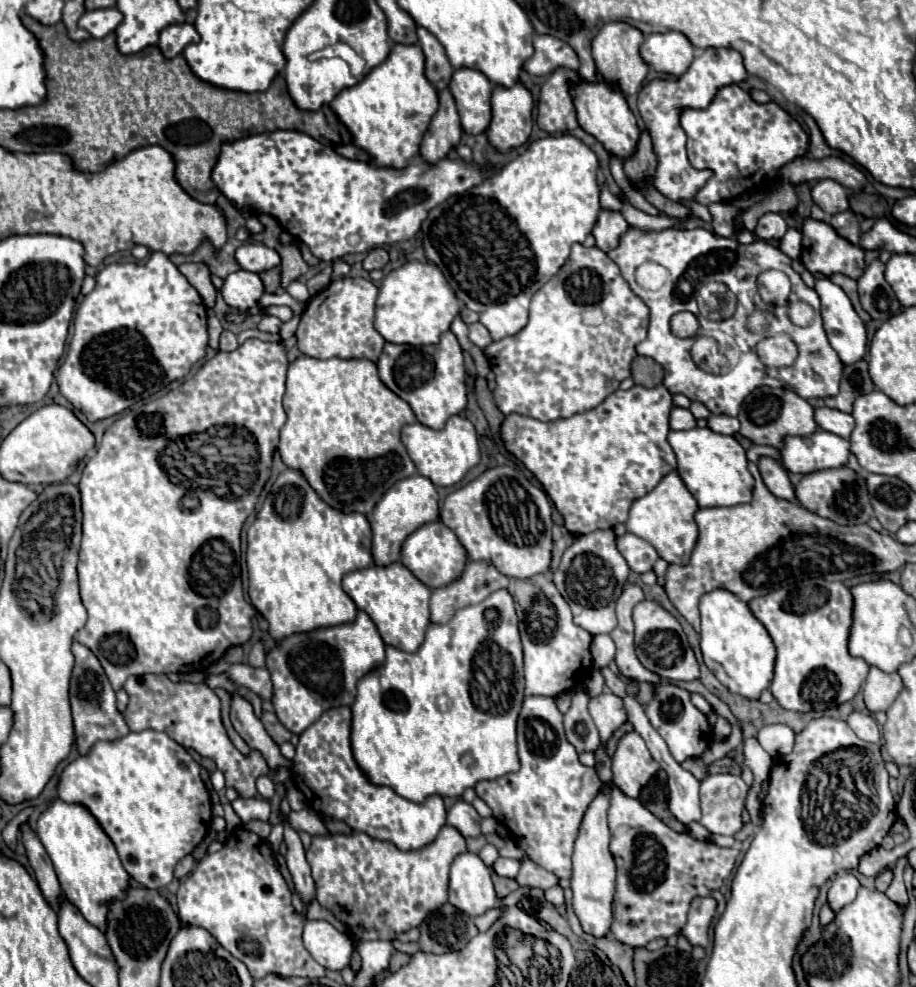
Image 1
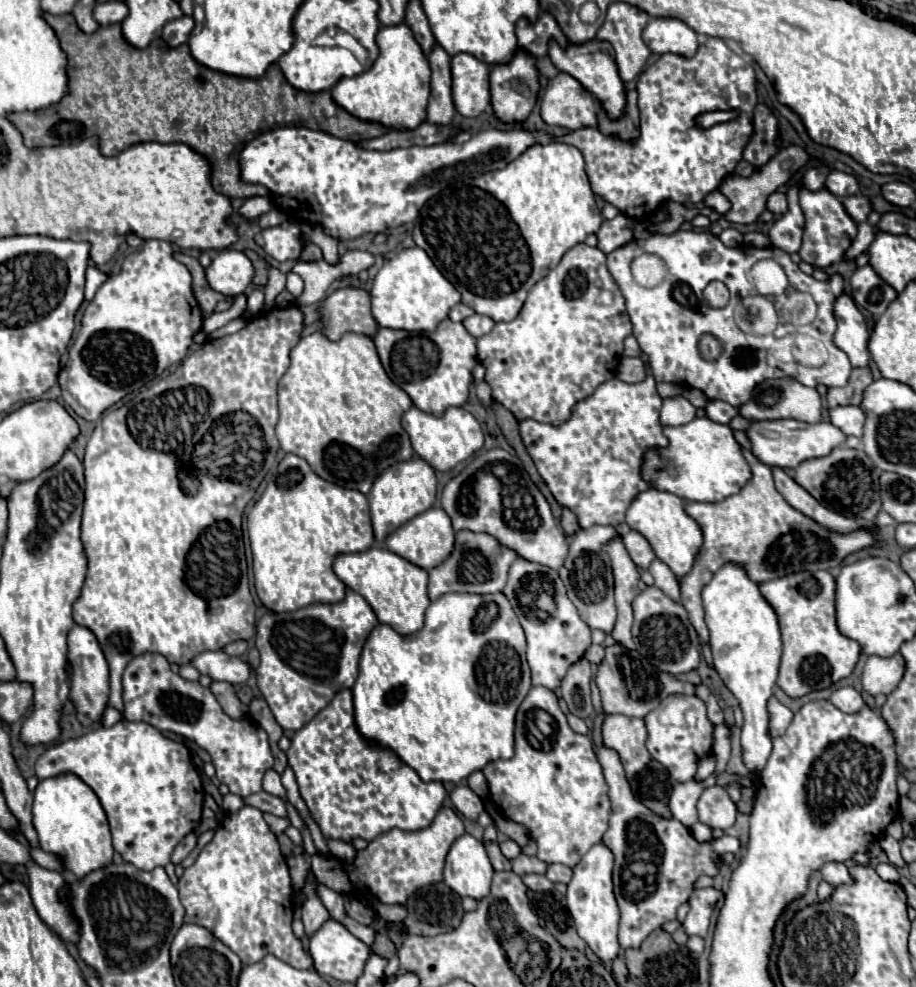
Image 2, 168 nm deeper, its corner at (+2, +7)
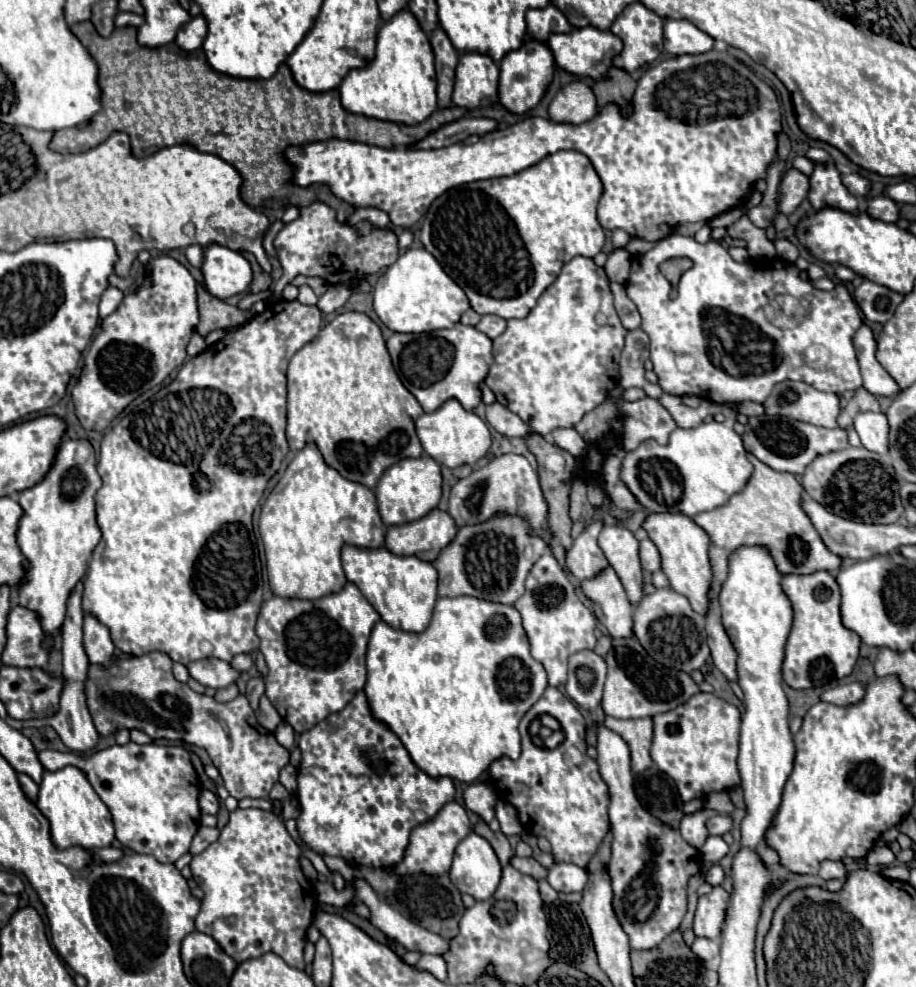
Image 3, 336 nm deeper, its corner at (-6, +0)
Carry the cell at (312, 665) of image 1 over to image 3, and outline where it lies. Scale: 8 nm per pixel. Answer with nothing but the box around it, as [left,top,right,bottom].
[256,582,380,732]

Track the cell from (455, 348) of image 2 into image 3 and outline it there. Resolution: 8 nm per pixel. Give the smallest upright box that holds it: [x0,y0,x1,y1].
[386,324,494,412]

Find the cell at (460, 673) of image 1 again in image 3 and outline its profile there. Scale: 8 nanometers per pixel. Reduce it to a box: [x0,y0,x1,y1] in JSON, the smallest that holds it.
[368,596,548,782]

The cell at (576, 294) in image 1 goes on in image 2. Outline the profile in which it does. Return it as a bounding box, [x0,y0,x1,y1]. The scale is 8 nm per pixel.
[476,243,632,425]

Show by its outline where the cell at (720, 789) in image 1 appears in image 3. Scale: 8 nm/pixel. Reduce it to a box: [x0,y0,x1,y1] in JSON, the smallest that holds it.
[706,814,732,836]

